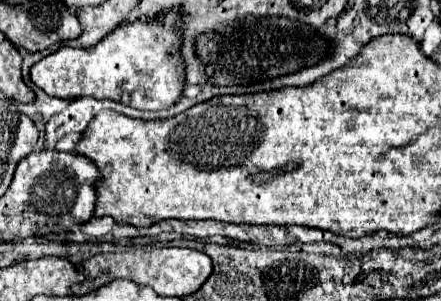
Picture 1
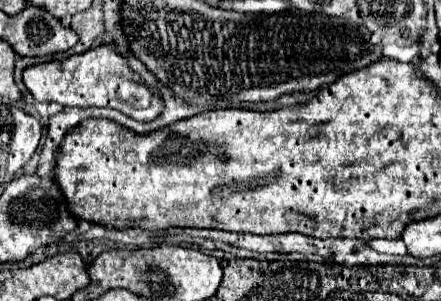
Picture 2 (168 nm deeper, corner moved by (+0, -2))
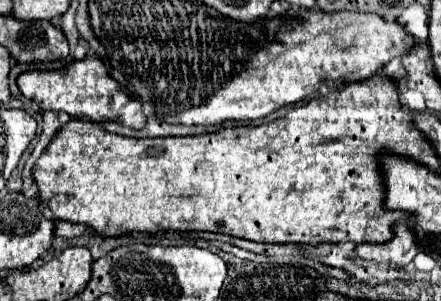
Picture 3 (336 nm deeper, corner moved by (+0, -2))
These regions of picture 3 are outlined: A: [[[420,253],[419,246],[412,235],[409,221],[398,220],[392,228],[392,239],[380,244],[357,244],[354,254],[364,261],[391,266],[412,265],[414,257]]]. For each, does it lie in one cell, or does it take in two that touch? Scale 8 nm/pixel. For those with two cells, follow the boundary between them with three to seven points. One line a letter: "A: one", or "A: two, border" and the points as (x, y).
A: one

